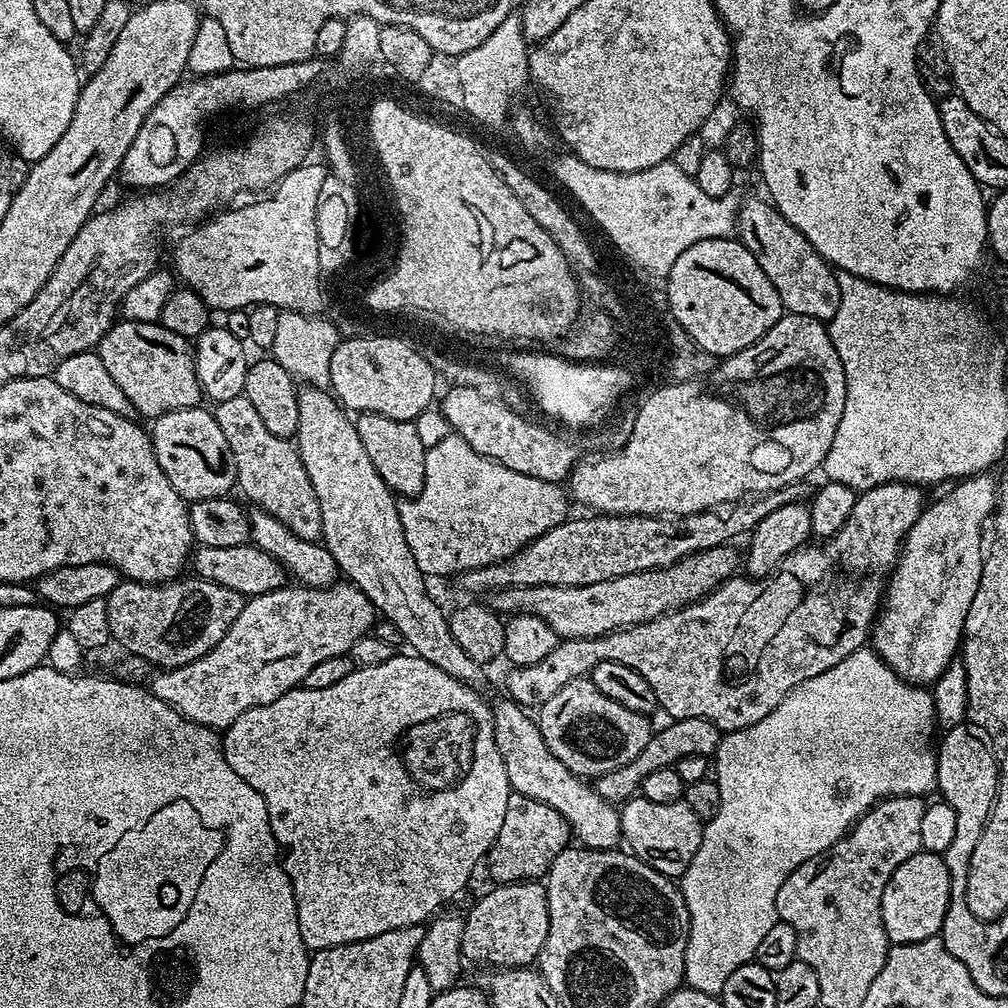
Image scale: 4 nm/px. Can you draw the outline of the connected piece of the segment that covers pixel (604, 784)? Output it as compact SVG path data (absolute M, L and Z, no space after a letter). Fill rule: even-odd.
M702 718L673 720L670 726L666 726L666 730L653 732L644 749L630 762L626 762L626 766L595 777L594 791L606 803L613 806L623 806L639 793L642 778L654 774L654 770L671 768L682 758L690 758L691 756L715 757L716 747L720 744L721 735L720 729L715 728L709 720Z

